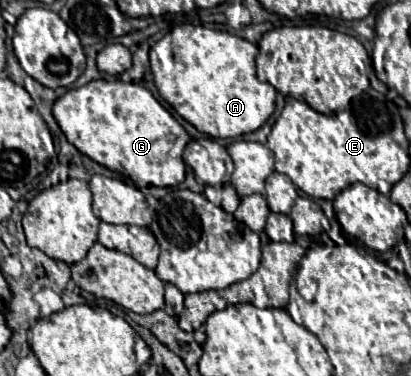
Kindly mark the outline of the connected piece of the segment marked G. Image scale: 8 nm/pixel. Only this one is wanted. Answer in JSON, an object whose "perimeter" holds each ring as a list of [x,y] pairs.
{"perimeter":[[[92,80],[60,96],[54,102],[54,118],[68,142],[82,154],[130,178],[134,184],[172,188],[184,182],[186,164],[182,162],[182,152],[190,136],[152,92],[138,84]]]}

